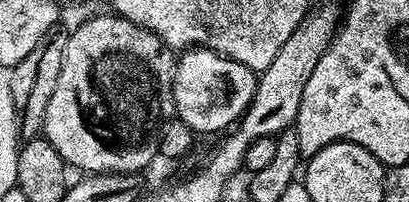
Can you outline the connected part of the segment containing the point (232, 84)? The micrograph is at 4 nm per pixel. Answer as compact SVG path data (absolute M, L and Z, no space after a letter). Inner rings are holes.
M191 47L177 58L174 67L173 112L177 120L188 123L195 134L221 134L246 112L257 86L255 70L236 63L230 57L213 53L211 49Z

